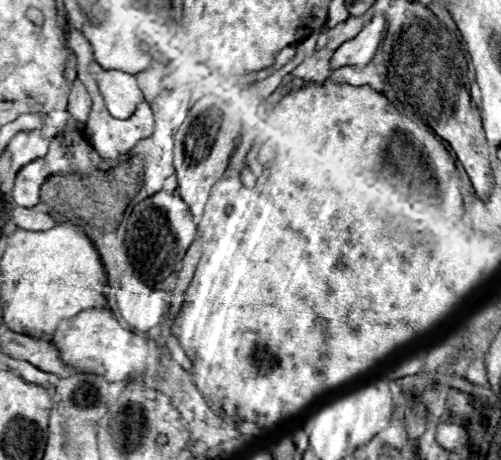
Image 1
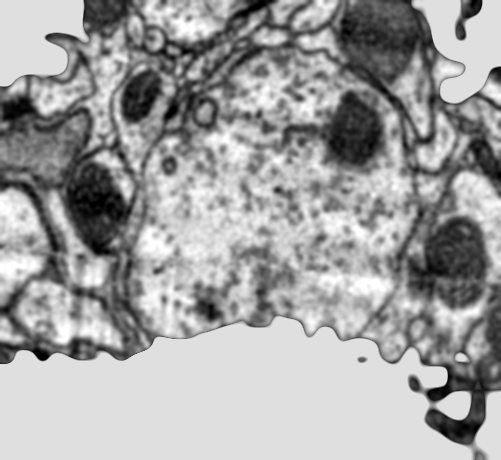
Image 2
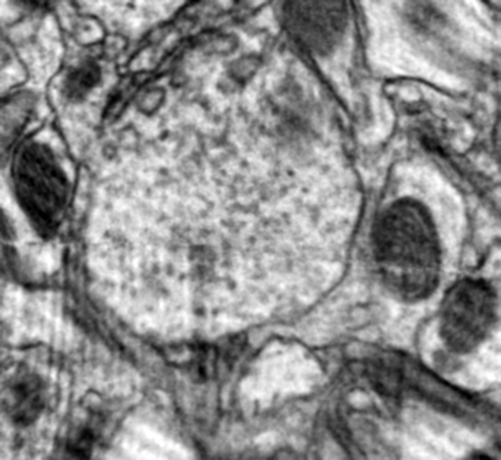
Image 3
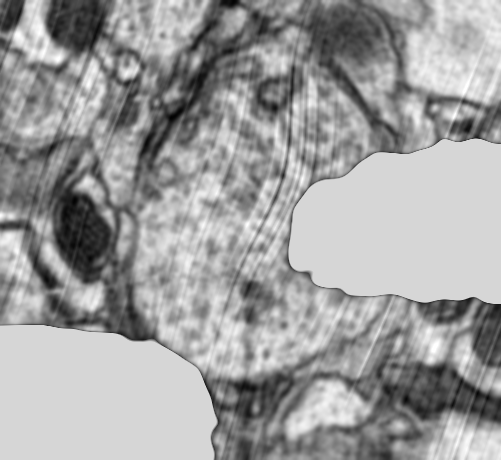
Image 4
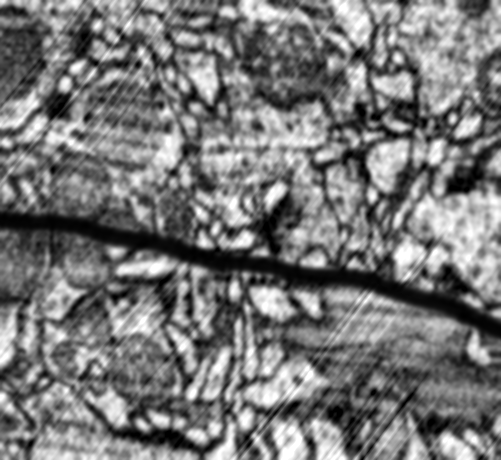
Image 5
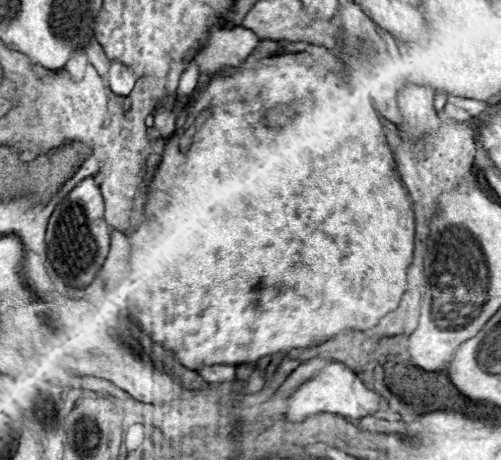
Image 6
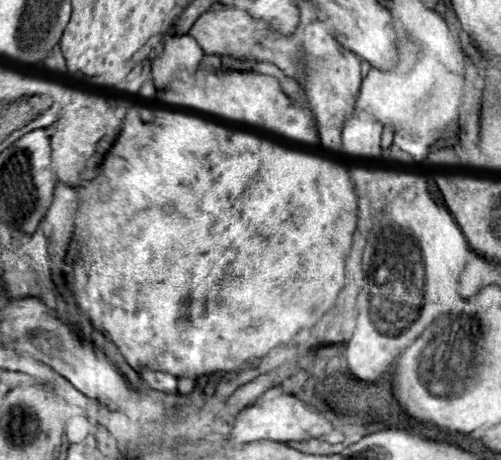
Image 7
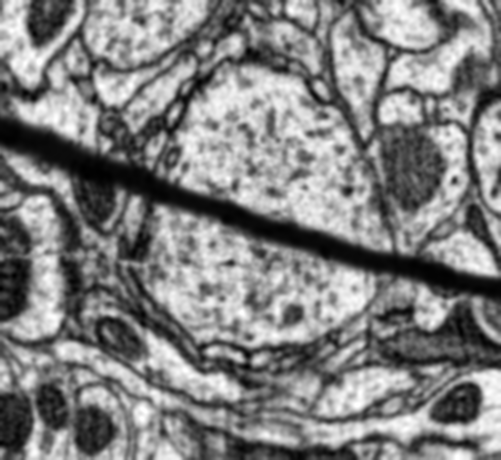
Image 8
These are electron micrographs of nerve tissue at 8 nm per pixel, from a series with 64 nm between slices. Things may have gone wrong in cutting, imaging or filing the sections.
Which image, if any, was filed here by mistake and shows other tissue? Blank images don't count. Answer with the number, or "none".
5

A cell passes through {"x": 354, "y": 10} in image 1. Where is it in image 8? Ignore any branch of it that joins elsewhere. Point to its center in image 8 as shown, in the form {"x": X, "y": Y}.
{"x": 282, "y": 36}

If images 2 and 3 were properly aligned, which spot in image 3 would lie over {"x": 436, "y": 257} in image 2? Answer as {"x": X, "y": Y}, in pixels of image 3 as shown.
{"x": 386, "y": 243}

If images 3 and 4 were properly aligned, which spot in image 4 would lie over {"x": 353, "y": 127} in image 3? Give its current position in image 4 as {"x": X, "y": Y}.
{"x": 400, "y": 147}

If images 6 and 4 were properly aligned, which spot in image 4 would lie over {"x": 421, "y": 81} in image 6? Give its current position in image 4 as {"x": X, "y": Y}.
{"x": 415, "y": 85}

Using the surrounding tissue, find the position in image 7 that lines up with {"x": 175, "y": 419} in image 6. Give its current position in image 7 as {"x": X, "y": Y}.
{"x": 123, "y": 420}

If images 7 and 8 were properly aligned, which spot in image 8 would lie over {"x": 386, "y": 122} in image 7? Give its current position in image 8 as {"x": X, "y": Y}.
{"x": 426, "y": 98}

